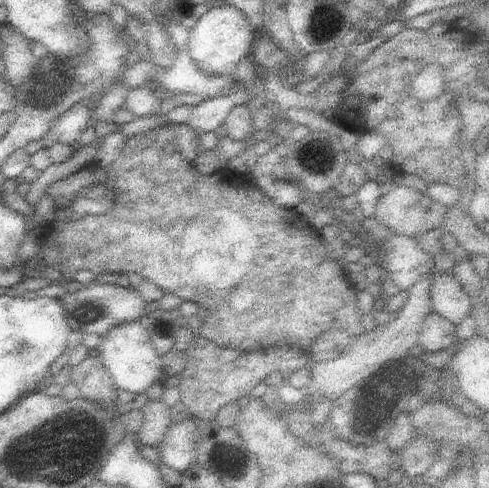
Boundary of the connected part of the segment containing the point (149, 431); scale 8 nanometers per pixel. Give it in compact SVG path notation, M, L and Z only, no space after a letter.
M162 399L149 400L147 406L141 410L141 414L143 414L141 426L136 432L138 440L142 444L157 448L157 442L161 442L163 434L171 426L172 421L169 417L169 407Z

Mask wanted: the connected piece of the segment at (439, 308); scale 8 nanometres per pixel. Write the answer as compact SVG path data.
M432 271L433 280L429 286L429 298L431 298L431 310L449 320L455 326L464 320L467 314L470 314L472 302L469 295L461 288L459 282L453 274L449 272L434 272Z

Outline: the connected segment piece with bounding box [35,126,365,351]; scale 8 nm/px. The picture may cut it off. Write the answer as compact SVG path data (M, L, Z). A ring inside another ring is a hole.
M163 126L163 128L157 128L153 132L145 132L143 136L137 134L124 140L121 150L117 152L117 158L112 161L107 168L107 172L105 172L107 186L112 188L113 192L117 192L117 204L105 214L82 216L81 220L65 219L62 224L63 230L58 229L59 242L63 246L40 248L35 256L37 260L41 260L45 268L57 270L66 279L71 279L79 270L89 270L95 276L107 273L126 274L130 271L135 272L141 276L143 281L151 282L157 288L160 288L166 294L167 299L173 298L175 303L193 302L199 308L207 310L207 318L204 319L203 324L197 330L197 334L223 348L255 351L267 347L275 348L277 346L277 348L281 348L282 346L299 344L303 350L309 350L309 344L329 328L345 330L351 336L363 334L365 330L361 326L362 313L357 307L355 290L352 286L349 286L344 275L344 269L337 266L334 260L328 258L329 247L325 247L321 243L319 233L314 230L309 222L303 220L300 209L283 208L275 204L253 182L249 182L244 176L235 174L227 168L212 172L209 175L199 174L193 168L191 162L181 158L176 142L177 136L171 126Z

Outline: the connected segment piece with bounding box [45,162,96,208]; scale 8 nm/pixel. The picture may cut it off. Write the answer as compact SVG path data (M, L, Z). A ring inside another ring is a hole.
M94 162L87 167L80 168L69 178L60 179L45 187L47 194L51 194L55 208L69 208L82 188L95 181L96 165Z

